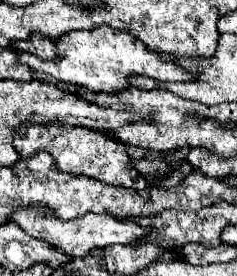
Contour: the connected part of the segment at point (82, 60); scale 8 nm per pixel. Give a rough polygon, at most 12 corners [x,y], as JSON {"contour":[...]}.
{"contour":[[110,26],[54,38],[58,60],[20,52],[32,70],[94,92],[132,74],[192,80]]}

